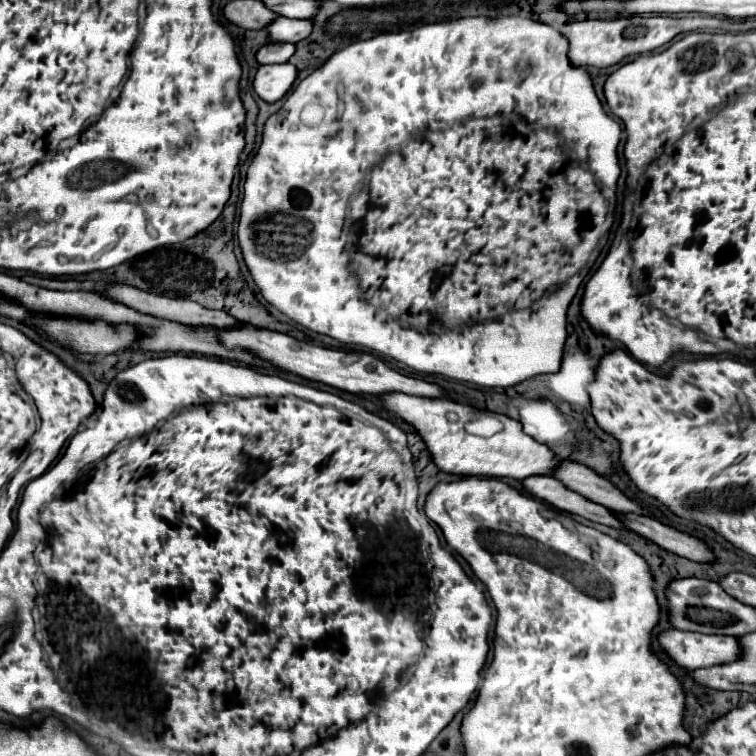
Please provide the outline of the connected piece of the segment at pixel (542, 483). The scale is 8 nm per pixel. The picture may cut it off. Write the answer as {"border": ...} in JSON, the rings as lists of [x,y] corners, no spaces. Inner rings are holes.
{"border":[[[532,475],[532,477],[522,481],[522,487],[534,499],[540,499],[540,501],[544,501],[560,511],[580,515],[580,517],[594,521],[594,523],[622,529],[620,521],[616,519],[616,515],[612,511],[608,511],[606,507],[602,507],[598,503],[584,499],[582,495],[576,495],[574,491],[566,489],[560,481],[548,477],[548,475]]]}

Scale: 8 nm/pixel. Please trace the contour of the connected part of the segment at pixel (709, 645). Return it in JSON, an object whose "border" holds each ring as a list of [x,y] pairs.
{"border":[[[668,629],[658,635],[658,645],[682,669],[710,667],[738,659],[740,645],[736,637],[704,635]]]}

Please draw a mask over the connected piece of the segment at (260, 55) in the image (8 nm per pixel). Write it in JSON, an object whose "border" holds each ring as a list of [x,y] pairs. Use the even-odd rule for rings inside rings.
{"border":[[[266,43],[256,51],[256,61],[260,65],[272,65],[272,63],[284,63],[292,57],[294,45],[292,43]]]}

